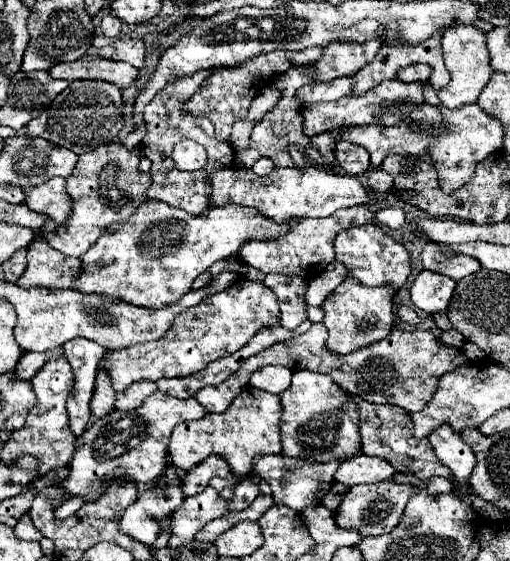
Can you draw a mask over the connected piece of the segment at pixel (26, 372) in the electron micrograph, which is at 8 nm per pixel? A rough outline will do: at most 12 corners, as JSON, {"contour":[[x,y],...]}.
{"contour":[[62,347],[26,353],[18,361],[18,379],[32,379],[50,359],[64,357]]}

